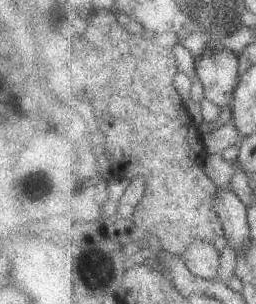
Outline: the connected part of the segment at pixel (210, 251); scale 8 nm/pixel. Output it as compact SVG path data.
M197 241L189 247L189 251L186 251L182 258L195 275L208 280L219 280L219 269L221 269L219 253L221 251L213 243Z

